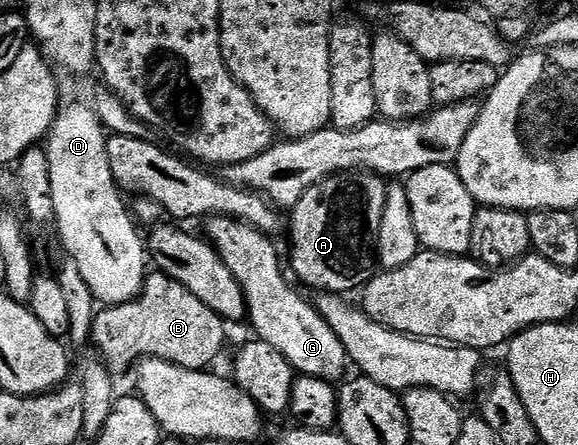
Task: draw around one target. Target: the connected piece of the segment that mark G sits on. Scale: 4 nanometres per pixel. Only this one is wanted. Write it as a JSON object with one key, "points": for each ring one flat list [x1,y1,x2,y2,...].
{"points":[[211,216,211,217,208,217,207,224,209,224,209,236,210,236,210,237,208,236,208,239,211,241,213,247,217,249,217,252,219,253,219,255,223,258,223,262,231,270,231,274,235,274,235,278,239,281,239,283,241,283,241,289,243,290,243,294,245,295,245,306,247,309,247,320,248,320,248,323,250,323,250,322,253,323,253,328,255,331,257,331,257,332,254,332,256,339,262,340,263,342,267,342,267,346,275,346,275,350,279,350,279,354,283,354,283,358,287,358,287,362,291,362,291,366,293,367,293,371,300,374,300,375,310,376,311,378,323,378,324,380,331,380,334,382,344,381,346,379,346,376,347,376,347,373,345,373,345,371,347,371,348,368,351,368,351,361,350,361,349,355,347,354,347,350,343,346,343,342,339,342,339,334,335,334,335,330,331,330,331,326,329,325,329,323,327,321,325,321,325,319,323,319,323,317,321,317,320,314,317,313,317,309,313,307,312,303,310,303,310,301,308,299,304,300,304,298,301,297,300,294,297,293,296,290,293,289,291,285,289,285,290,277,287,275,287,272,286,272,287,277,285,277,285,272,283,269,281,269,281,260,279,257,277,257,277,248,275,245,273,245,274,241,272,239,270,239,270,237,266,236,265,233,259,231,258,228,253,228,250,224,245,224,241,220,236,220,235,218,231,218,230,216]]}

